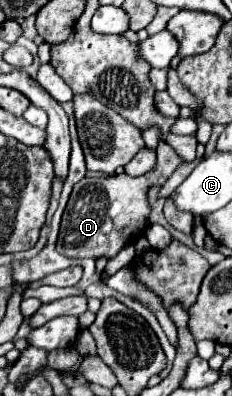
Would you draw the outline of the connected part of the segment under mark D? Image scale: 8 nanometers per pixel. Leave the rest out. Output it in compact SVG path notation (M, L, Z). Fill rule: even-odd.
M167 145L157 147L157 165L151 173L141 177L129 177L125 173L111 177L83 177L71 191L69 203L61 219L61 231L57 239L57 251L65 257L115 257L125 243L135 241L149 225L147 189L161 185L183 161Z

